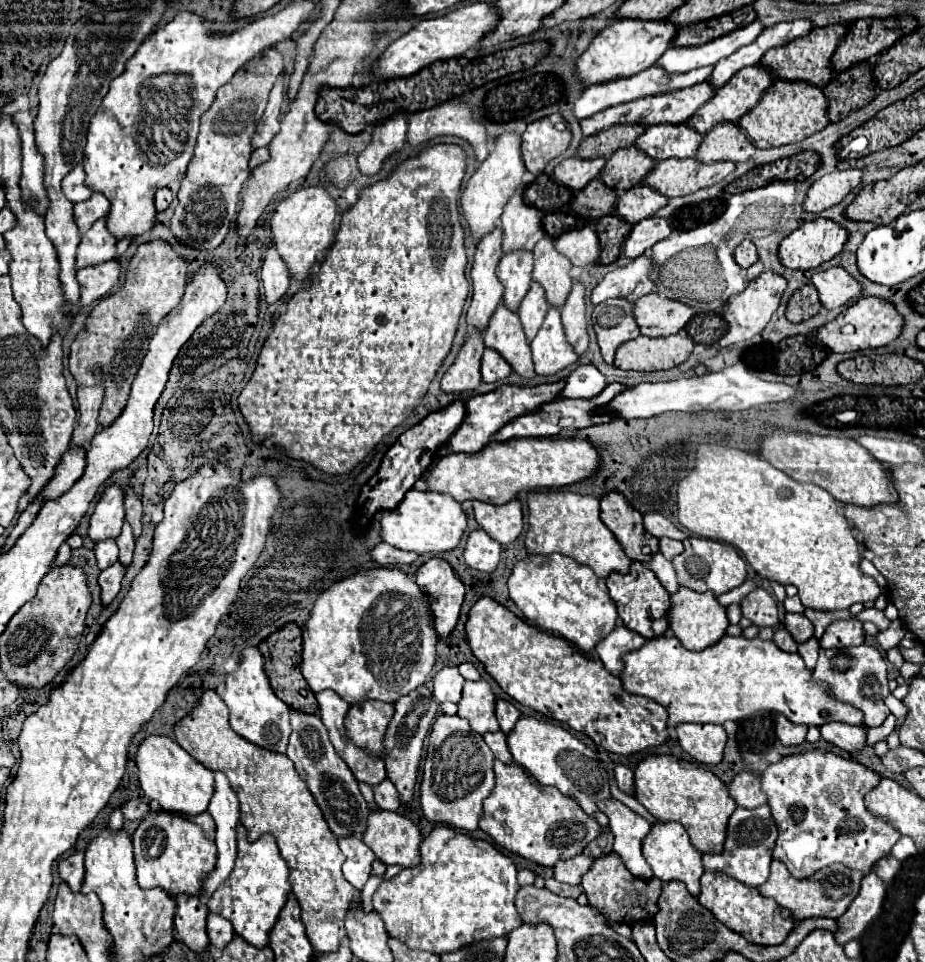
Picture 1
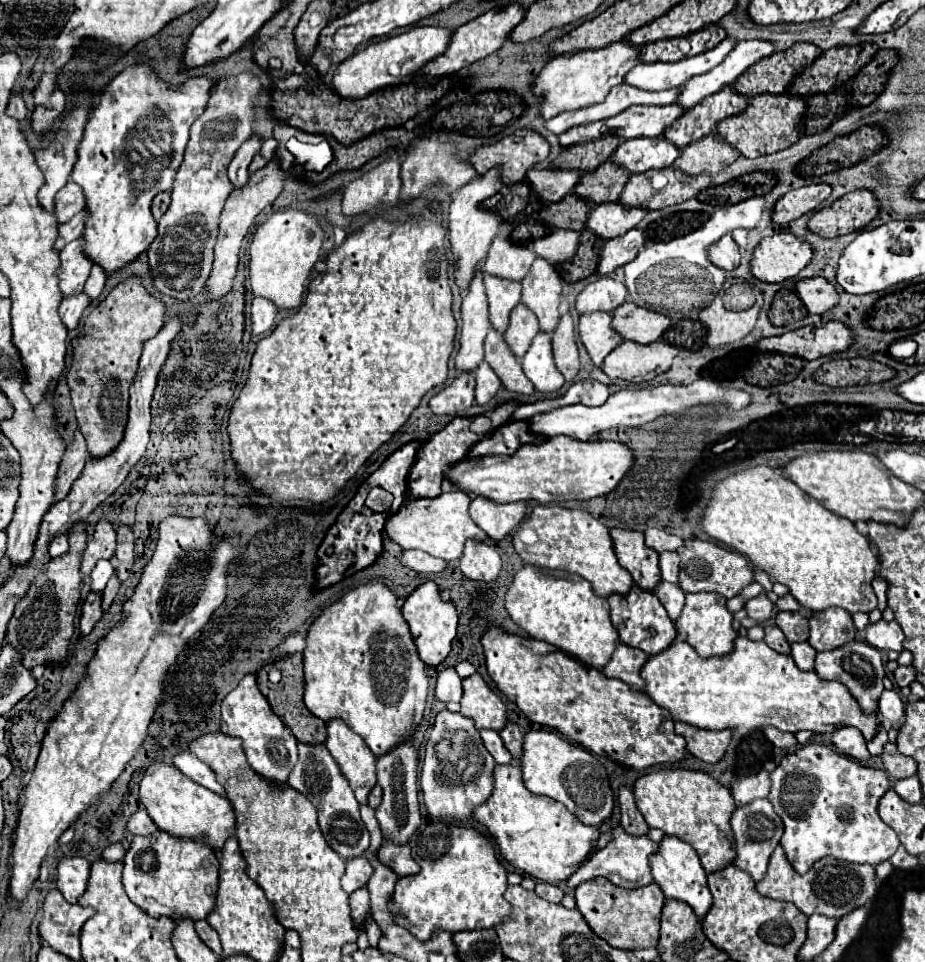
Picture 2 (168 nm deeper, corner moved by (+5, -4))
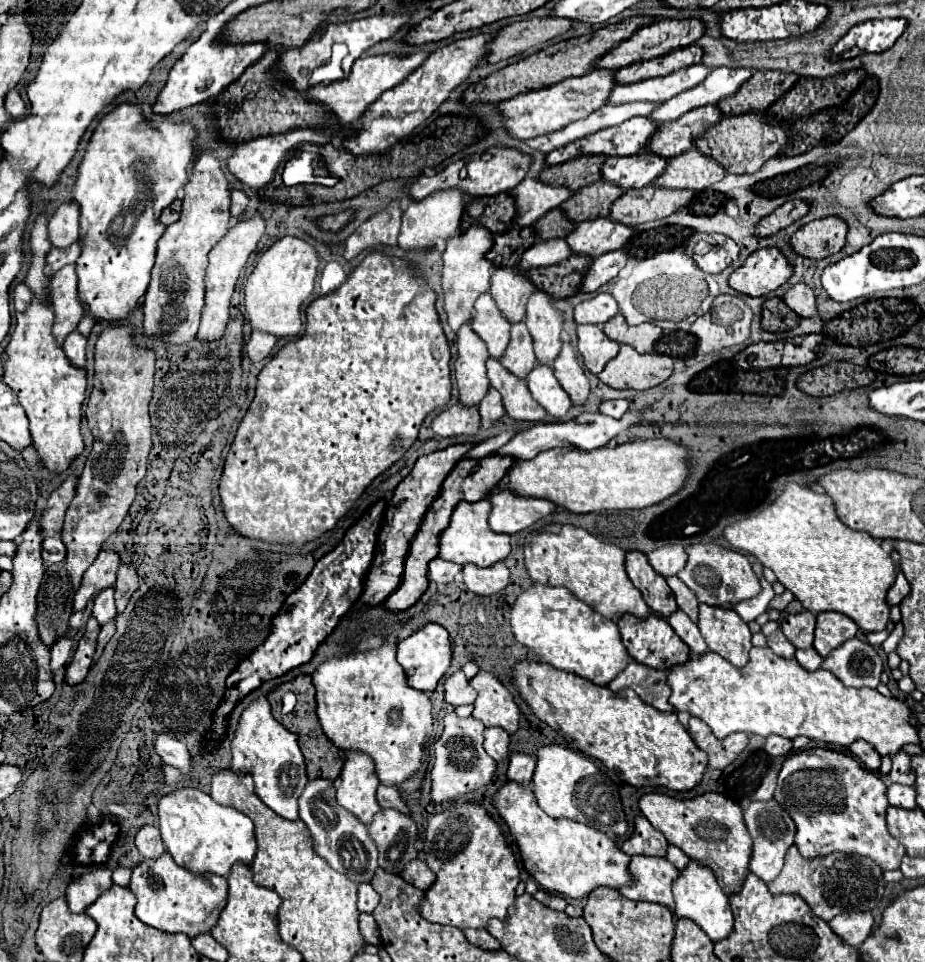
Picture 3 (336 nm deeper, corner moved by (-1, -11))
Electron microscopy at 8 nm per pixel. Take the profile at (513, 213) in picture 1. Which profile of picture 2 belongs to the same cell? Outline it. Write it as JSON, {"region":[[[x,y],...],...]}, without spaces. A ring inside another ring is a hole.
{"region":[[[502,223],[502,229],[494,239],[490,253],[482,265],[482,271],[500,279],[522,281],[530,271],[536,255],[532,255],[528,247],[510,245],[510,241],[506,241],[506,233],[510,233],[510,225]]]}

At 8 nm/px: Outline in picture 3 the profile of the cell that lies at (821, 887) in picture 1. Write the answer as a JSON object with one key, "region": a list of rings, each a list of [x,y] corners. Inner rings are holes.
{"region":[[[792,846],[786,852],[786,862],[782,872],[778,874],[776,880],[768,884],[768,890],[772,894],[798,894],[802,900],[806,900],[806,904],[812,908],[812,912],[818,918],[828,922],[842,912],[852,912],[852,910],[870,912],[882,900],[884,884],[886,882],[882,878],[880,866],[874,864],[870,858],[828,854],[824,858],[806,860],[800,856],[798,848]]]}

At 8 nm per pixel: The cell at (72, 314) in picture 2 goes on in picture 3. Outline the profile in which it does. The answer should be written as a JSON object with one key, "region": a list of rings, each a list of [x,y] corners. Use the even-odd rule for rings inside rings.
{"region":[[[78,330],[70,332],[64,340],[64,352],[68,360],[72,360],[72,364],[76,364],[76,368],[82,370],[84,370],[84,350],[86,350],[86,336],[80,334]]]}

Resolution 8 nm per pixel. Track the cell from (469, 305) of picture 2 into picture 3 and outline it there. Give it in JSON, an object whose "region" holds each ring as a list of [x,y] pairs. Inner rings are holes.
{"region":[[[470,322],[464,324],[464,328],[458,332],[458,360],[454,364],[462,404],[478,404],[486,396],[490,388],[486,360],[488,348],[484,340],[472,332]]]}

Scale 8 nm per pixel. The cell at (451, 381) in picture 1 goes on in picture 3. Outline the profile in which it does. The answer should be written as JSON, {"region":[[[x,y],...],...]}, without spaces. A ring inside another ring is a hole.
{"region":[[[454,404],[442,410],[432,422],[432,430],[438,436],[476,434],[478,428],[480,428],[478,406],[464,406],[464,404]]]}

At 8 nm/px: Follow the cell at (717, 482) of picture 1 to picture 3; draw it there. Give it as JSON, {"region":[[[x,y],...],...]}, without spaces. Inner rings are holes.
{"region":[[[786,484],[784,492],[760,514],[748,516],[740,520],[740,524],[730,524],[724,530],[724,538],[738,550],[744,550],[758,558],[762,566],[774,570],[780,584],[790,590],[800,604],[812,612],[842,612],[850,616],[864,632],[878,632],[884,630],[890,620],[890,608],[886,604],[886,590],[892,586],[896,578],[894,562],[888,552],[880,548],[880,544],[864,532],[850,530],[844,526],[832,506],[832,500],[824,494],[812,492],[800,484]]]}

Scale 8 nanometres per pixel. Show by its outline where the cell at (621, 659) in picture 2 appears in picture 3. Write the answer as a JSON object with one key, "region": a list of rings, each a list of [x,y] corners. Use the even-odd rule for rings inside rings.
{"region":[[[634,660],[608,684],[612,692],[618,692],[622,688],[634,688],[636,694],[650,706],[670,712],[674,710],[668,704],[670,698],[670,688],[666,684],[666,672],[664,670],[654,670],[646,668],[642,664],[636,664]]]}

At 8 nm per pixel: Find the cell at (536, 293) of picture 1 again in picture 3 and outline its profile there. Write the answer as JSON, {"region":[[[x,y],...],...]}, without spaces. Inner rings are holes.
{"region":[[[524,322],[512,324],[512,338],[510,338],[510,344],[508,344],[504,356],[500,358],[500,362],[506,370],[510,370],[512,374],[516,374],[520,378],[526,378],[528,372],[534,368],[536,356],[534,356],[534,348],[532,348],[532,336]]]}

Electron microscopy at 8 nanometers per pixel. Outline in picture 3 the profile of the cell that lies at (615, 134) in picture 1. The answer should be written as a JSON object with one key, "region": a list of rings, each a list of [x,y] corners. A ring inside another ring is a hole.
{"region":[[[590,154],[590,156],[578,156],[574,160],[568,160],[566,164],[546,166],[538,180],[550,184],[550,186],[566,186],[572,192],[598,182],[602,178],[602,164],[606,156]]]}

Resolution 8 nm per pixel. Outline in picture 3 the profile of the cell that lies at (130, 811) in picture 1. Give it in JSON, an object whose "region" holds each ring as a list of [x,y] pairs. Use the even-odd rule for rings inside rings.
{"region":[[[142,826],[136,832],[136,840],[134,840],[136,848],[140,850],[140,854],[144,858],[158,858],[166,848],[164,842],[160,838],[160,830],[158,826]]]}

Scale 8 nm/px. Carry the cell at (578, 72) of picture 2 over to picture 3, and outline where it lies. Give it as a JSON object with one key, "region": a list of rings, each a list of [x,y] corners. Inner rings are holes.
{"region":[[[594,68],[584,76],[566,78],[558,84],[552,84],[540,90],[522,92],[510,100],[500,102],[500,110],[506,116],[506,130],[510,136],[522,138],[522,140],[560,130],[570,122],[588,118],[588,114],[592,114],[596,108],[602,108],[604,104],[608,104],[608,96],[614,86],[616,86],[614,70]]]}

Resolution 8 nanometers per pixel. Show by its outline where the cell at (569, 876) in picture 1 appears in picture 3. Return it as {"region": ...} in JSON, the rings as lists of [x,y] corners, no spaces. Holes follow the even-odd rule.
{"region":[[[632,856],[628,872],[632,876],[632,884],[618,888],[622,896],[630,900],[658,902],[674,910],[670,886],[672,886],[672,880],[678,876],[676,866],[672,866],[666,858]]]}

